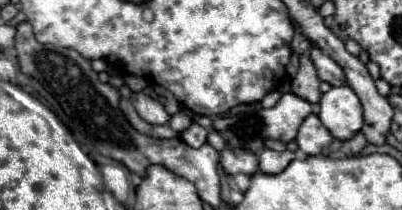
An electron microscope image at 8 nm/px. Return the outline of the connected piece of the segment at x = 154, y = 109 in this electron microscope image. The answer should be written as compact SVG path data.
M134 92L134 94L130 96L130 100L132 100L136 112L138 112L146 122L150 122L150 124L168 124L168 118L170 118L170 116L168 116L168 112L164 110L164 106L162 106L158 100L146 96L144 92Z

